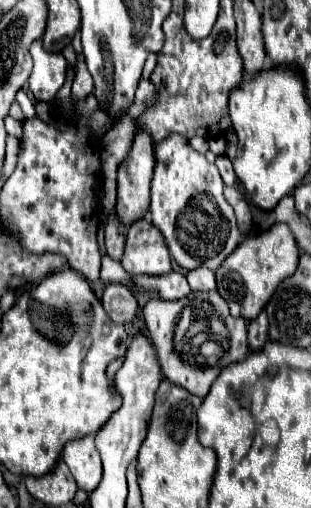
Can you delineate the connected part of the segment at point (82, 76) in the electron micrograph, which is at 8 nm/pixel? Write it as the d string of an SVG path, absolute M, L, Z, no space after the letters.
M77 54L75 68L77 68L77 76L75 76L71 92L73 92L75 98L83 98L83 96L93 92L93 78L91 78L91 74L87 70L87 64L83 62L83 54Z

